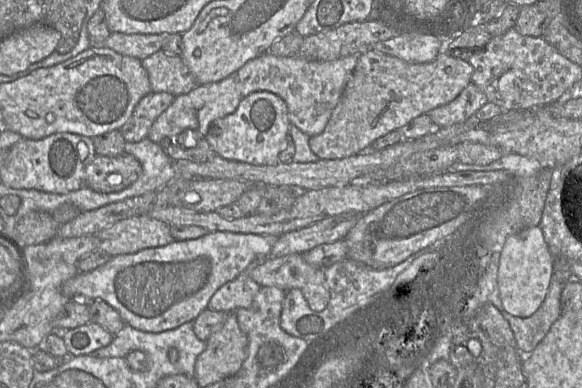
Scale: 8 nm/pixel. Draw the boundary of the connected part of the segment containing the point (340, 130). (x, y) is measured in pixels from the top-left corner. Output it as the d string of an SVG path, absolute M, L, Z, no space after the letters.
M444 49L428 63L409 63L367 50L358 56L356 67L325 129L309 138L310 149L322 160L356 155L378 138L454 100L471 82L472 74L473 67L468 61L452 57Z

